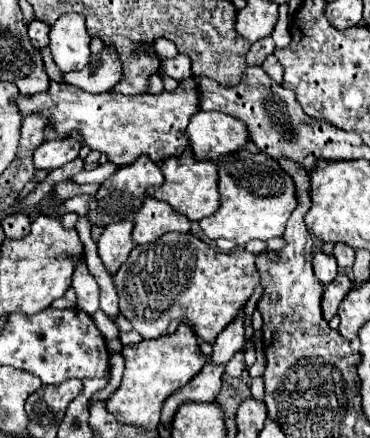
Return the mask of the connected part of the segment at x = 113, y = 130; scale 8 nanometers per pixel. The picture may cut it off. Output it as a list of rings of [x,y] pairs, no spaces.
[[[194,78],[182,80],[174,92],[164,90],[160,96],[124,96],[118,92],[88,94],[70,84],[50,82],[48,92],[18,96],[16,104],[22,116],[36,112],[44,114],[50,120],[50,126],[54,126],[60,136],[70,136],[70,132],[80,130],[84,136],[84,144],[92,150],[106,152],[106,160],[116,166],[132,164],[142,154],[150,156],[154,162],[162,162],[170,156],[180,156],[188,146],[188,120],[200,110]]]

